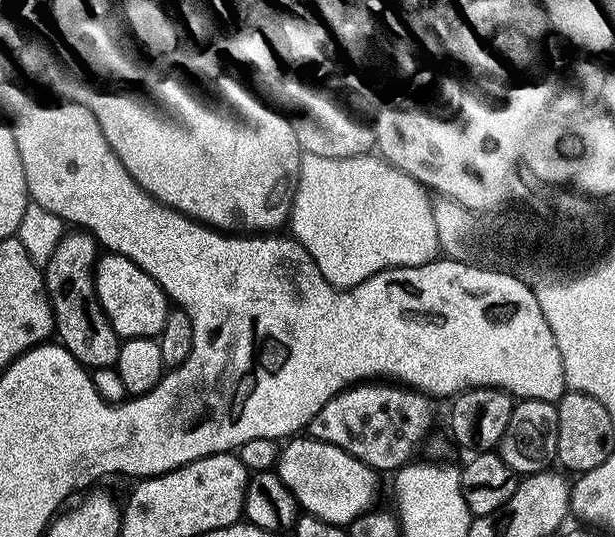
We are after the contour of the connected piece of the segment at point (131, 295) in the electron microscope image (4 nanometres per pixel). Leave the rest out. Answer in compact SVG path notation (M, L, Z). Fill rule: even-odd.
M107 253L95 265L95 292L104 313L109 317L113 329L124 339L149 339L163 330L169 300L159 288L157 281L149 277L133 261L114 253Z

